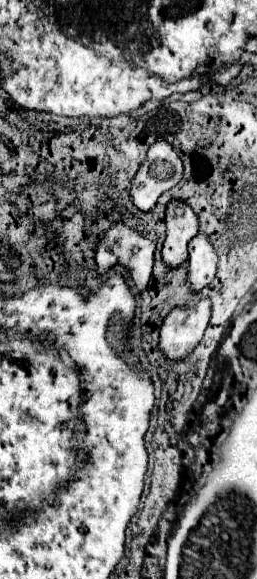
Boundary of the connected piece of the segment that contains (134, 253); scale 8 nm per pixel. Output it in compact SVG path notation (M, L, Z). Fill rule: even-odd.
M116 223L98 243L96 265L98 273L110 271L114 265L124 265L134 279L134 285L142 293L152 275L154 263L154 239L144 237L138 231L126 227L124 223Z

